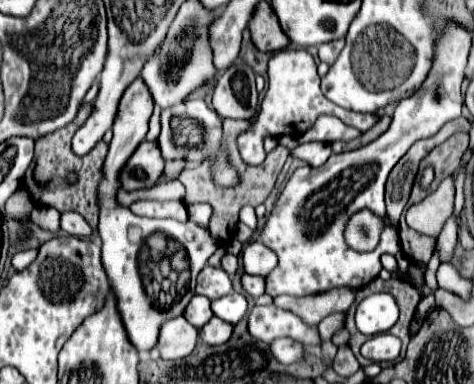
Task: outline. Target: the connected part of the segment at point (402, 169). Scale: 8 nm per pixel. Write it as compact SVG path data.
M441 131L429 139L415 141L411 145L411 149L403 155L403 159L393 167L393 171L387 179L387 189L385 189L385 203L387 203L389 219L399 221L399 217L409 201L411 187L415 185L419 163L437 145L441 145Z

